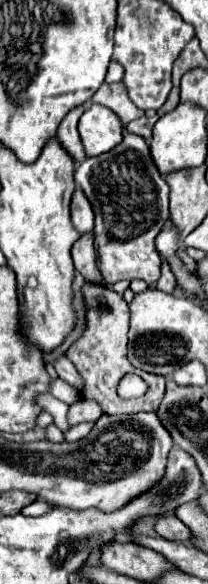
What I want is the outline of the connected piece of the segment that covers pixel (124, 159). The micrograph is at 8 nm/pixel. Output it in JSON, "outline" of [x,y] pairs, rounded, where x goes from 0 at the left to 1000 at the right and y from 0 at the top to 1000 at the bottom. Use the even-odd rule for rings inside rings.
{"outline":[[[606,226],[596,240],[462,271],[413,271],[356,298],[365,315],[404,325],[462,366],[471,455],[538,490],[567,479],[692,479],[740,486],[769,476],[769,445],[740,408],[808,377],[808,315],[731,277],[692,236]]]}

